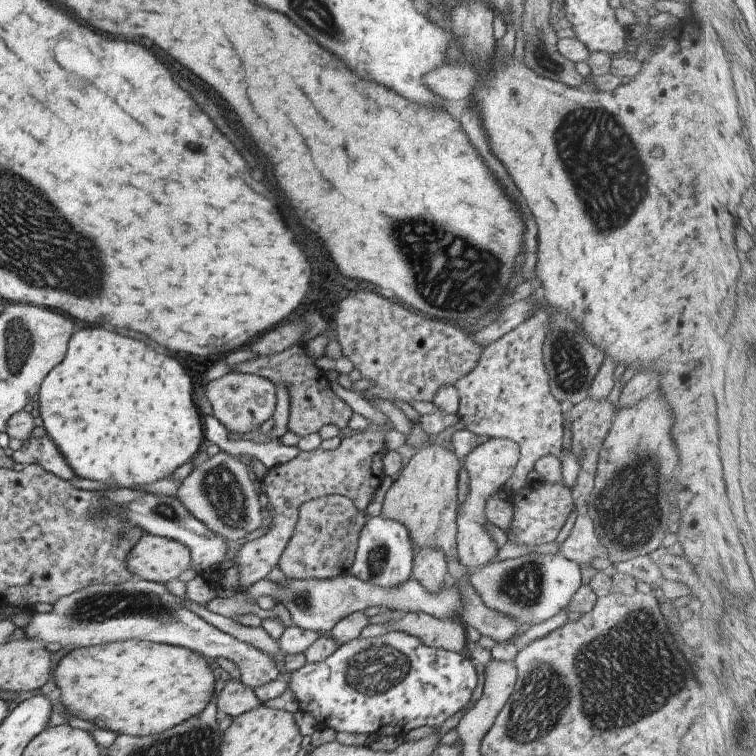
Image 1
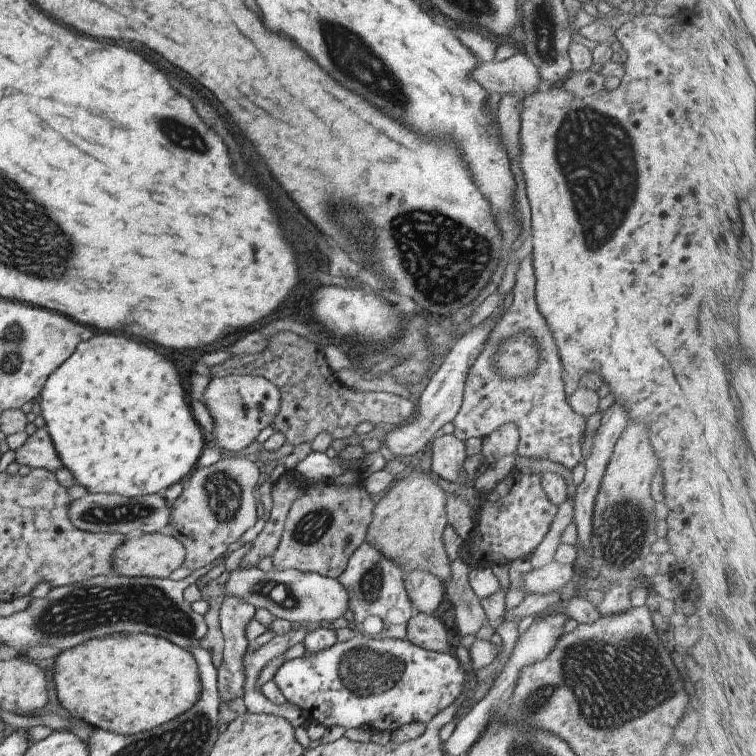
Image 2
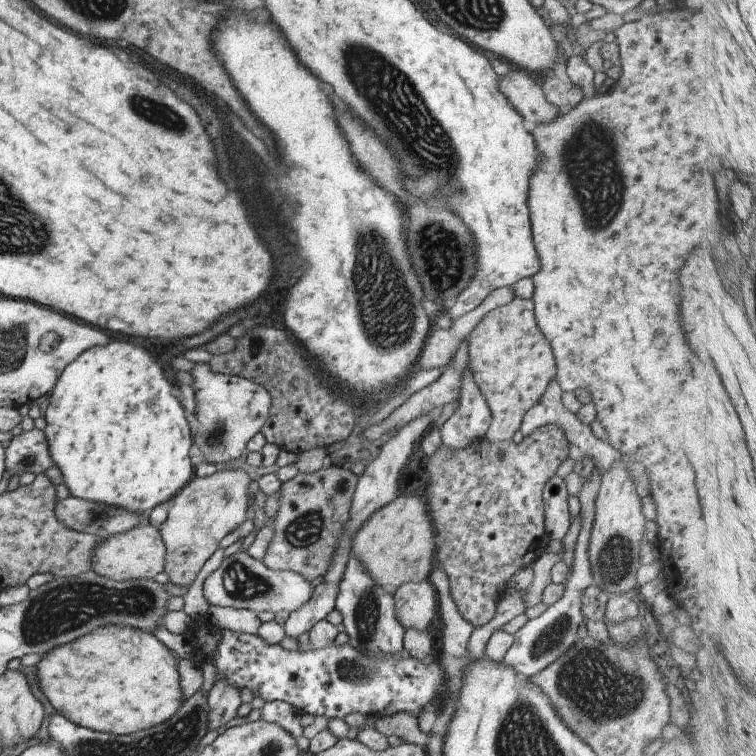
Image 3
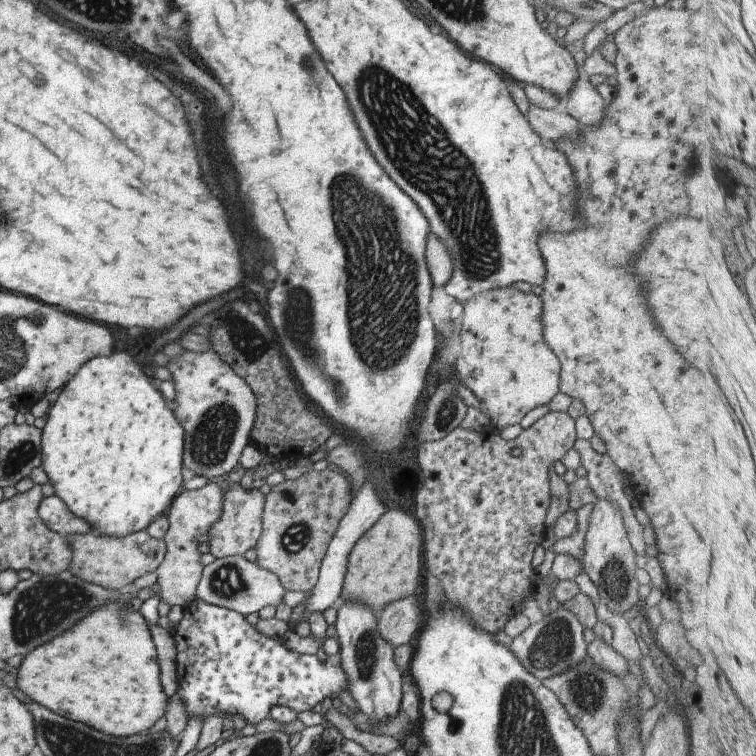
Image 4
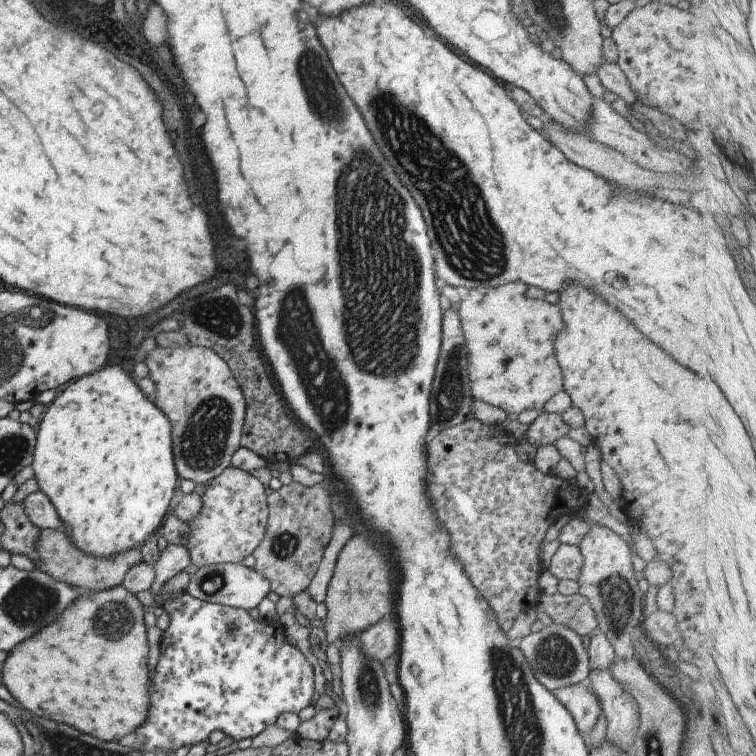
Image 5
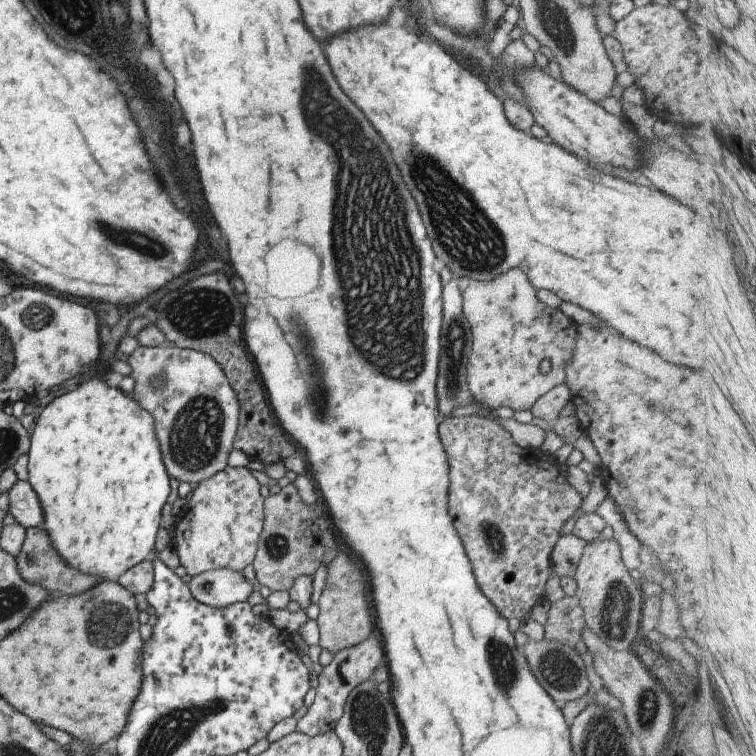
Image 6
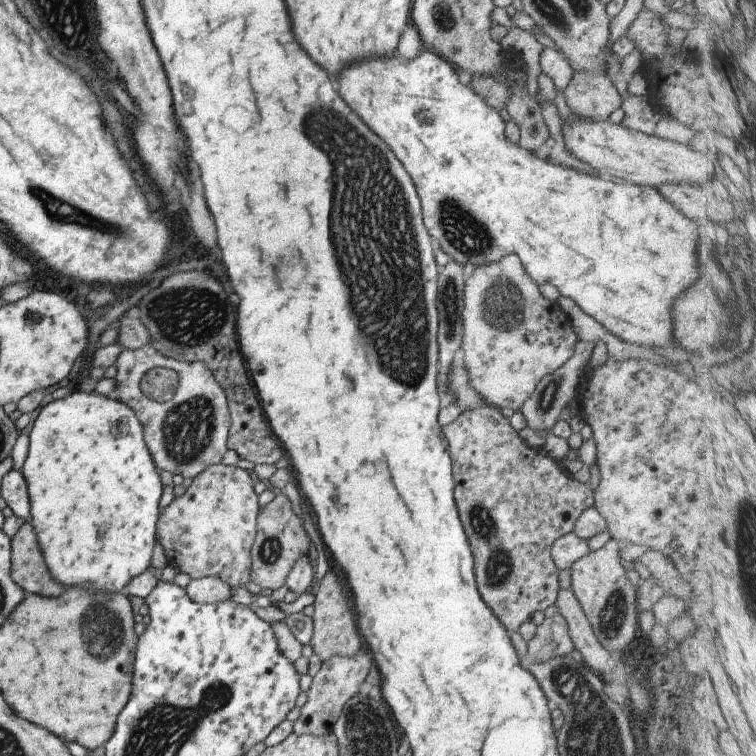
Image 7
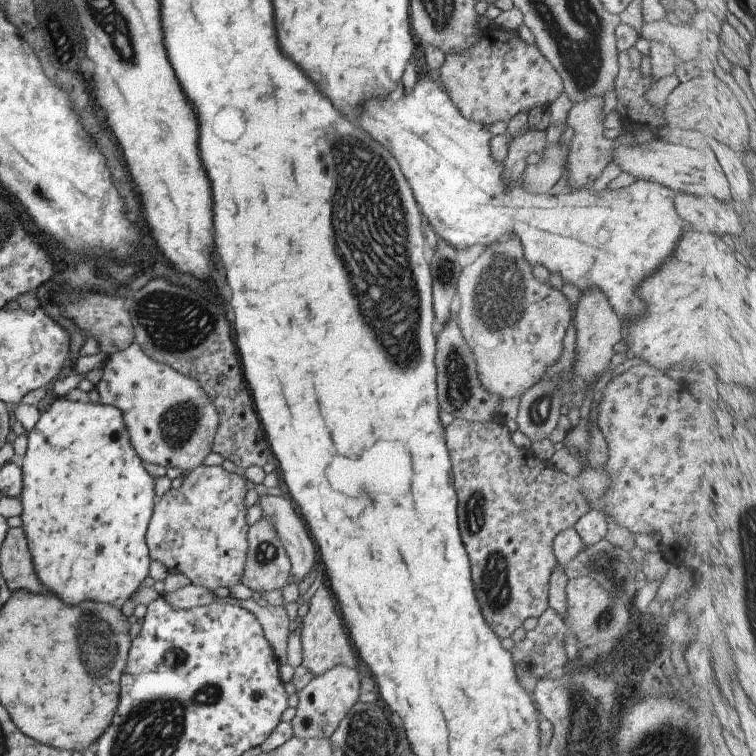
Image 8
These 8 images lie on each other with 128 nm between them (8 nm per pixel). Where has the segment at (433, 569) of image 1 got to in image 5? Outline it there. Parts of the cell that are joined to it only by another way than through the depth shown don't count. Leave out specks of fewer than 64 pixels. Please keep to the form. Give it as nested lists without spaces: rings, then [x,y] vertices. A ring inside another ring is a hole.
[[[392,614],[392,618],[383,617],[380,622],[360,633],[358,638],[360,638],[366,658],[382,662],[388,656],[396,654],[398,652],[398,632],[400,632],[398,620],[394,620],[394,614]]]

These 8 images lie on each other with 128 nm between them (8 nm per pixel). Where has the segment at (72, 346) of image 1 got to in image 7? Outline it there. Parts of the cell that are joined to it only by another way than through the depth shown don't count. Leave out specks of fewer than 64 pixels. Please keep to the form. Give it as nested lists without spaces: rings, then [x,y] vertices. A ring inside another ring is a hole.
[[[72,392],[65,398],[54,400],[40,410],[38,418],[34,420],[32,432],[30,432],[30,448],[28,458],[21,474],[27,483],[27,490],[30,498],[31,507],[31,526],[35,529],[38,536],[39,548],[42,550],[47,568],[51,576],[58,580],[58,583],[66,586],[79,587],[88,591],[122,591],[126,584],[134,577],[144,573],[152,562],[154,546],[156,546],[156,526],[161,508],[158,501],[164,485],[160,479],[160,474],[156,470],[156,465],[150,455],[148,446],[144,439],[144,428],[137,415],[121,401],[110,399],[105,395],[92,392]]]

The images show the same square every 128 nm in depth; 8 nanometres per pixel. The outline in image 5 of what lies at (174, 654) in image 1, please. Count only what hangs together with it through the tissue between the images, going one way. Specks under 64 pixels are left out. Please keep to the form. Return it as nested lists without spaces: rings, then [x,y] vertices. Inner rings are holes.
[[[122,585],[114,586],[114,588],[108,588],[108,590],[83,592],[64,610],[66,614],[60,614],[60,618],[46,626],[40,634],[36,634],[34,638],[26,640],[24,644],[20,642],[18,646],[14,646],[12,652],[8,652],[8,656],[4,661],[2,667],[2,684],[8,688],[10,696],[14,696],[14,700],[32,713],[38,718],[48,718],[48,720],[54,720],[54,722],[62,722],[62,724],[68,724],[68,726],[74,726],[90,736],[96,736],[98,740],[104,742],[119,741],[124,738],[126,734],[134,732],[140,724],[144,724],[146,716],[148,716],[148,708],[150,708],[150,670],[148,669],[148,638],[146,637],[147,627],[144,625],[144,606],[136,595],[132,592],[128,592]]]

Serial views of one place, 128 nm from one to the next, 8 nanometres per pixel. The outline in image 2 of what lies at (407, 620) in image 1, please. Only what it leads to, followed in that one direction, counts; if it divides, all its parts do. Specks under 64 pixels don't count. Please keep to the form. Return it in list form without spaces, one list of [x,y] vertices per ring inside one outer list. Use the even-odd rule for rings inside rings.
[[[428,613],[414,614],[410,618],[405,639],[428,651],[450,653],[454,650],[455,639],[448,635],[448,627]]]

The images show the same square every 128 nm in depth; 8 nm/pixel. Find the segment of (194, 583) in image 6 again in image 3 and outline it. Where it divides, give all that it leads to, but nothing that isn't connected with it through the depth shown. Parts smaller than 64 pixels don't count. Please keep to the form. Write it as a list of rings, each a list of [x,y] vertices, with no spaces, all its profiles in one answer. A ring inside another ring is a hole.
[[[243,547],[222,560],[218,569],[204,581],[203,592],[204,598],[212,606],[248,609],[255,613],[263,610],[271,610],[274,613],[286,610],[292,613],[302,608],[308,598],[312,598],[314,586],[306,582],[306,578],[300,574],[270,570],[262,561],[250,557]]]

